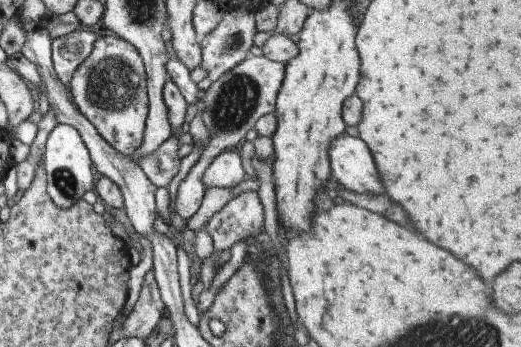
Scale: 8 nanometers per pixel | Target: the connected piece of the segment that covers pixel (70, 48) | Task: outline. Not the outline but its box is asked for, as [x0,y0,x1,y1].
[51,30,96,84]

